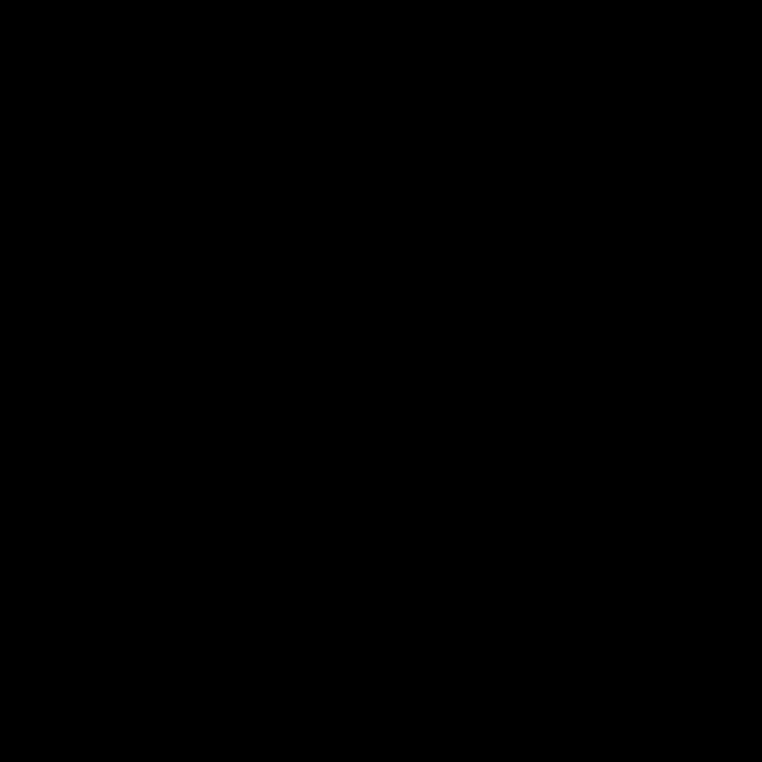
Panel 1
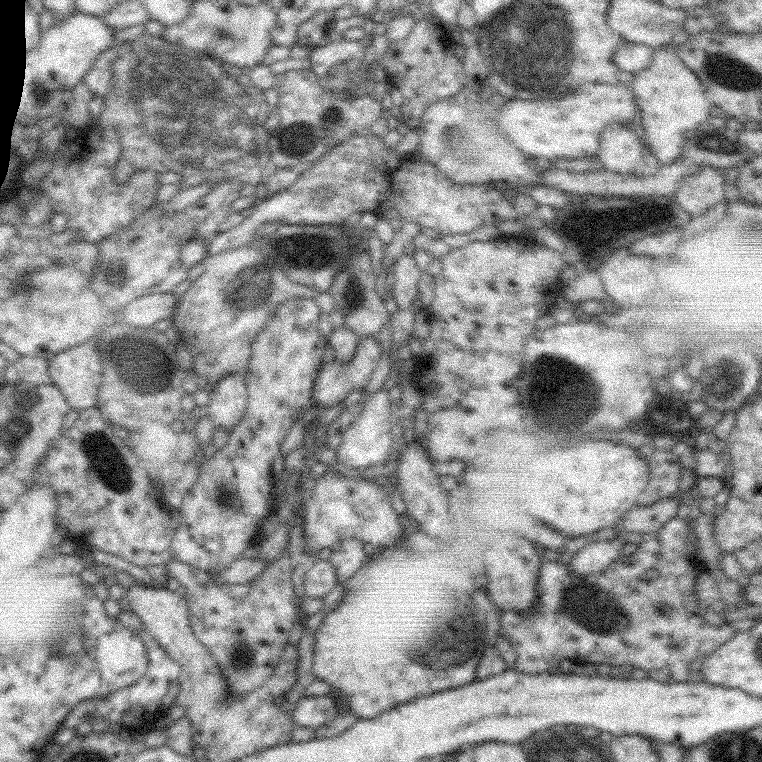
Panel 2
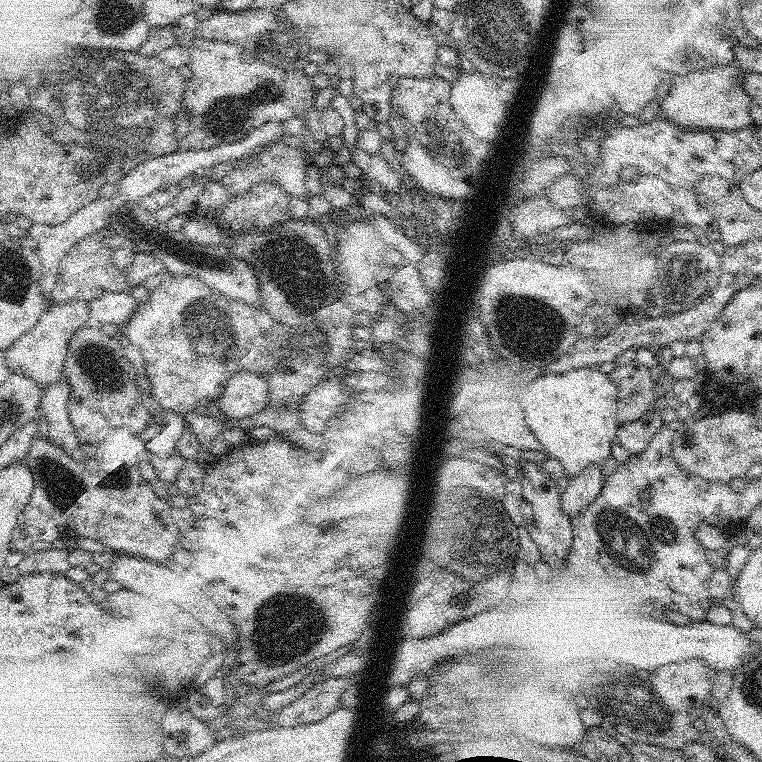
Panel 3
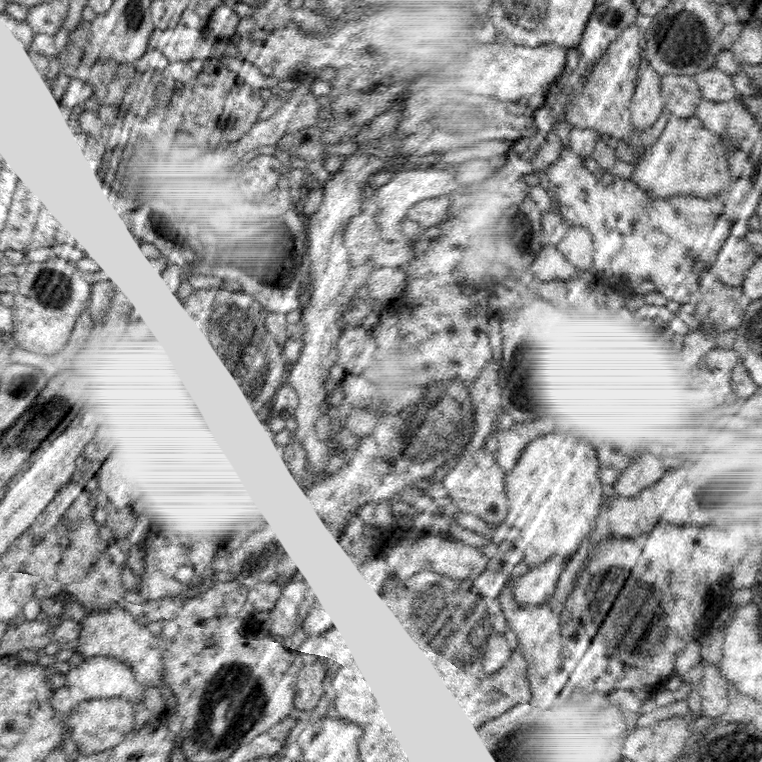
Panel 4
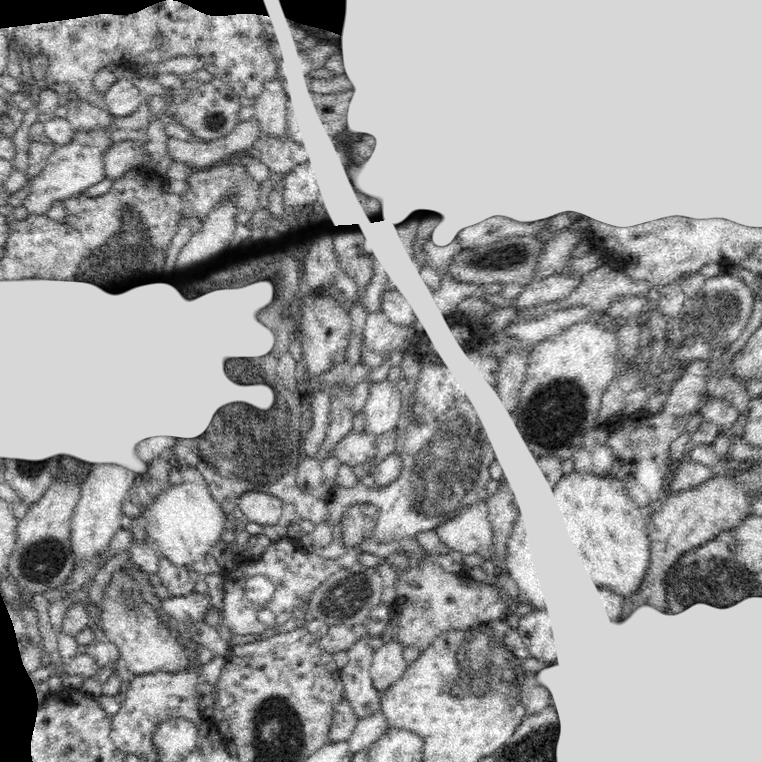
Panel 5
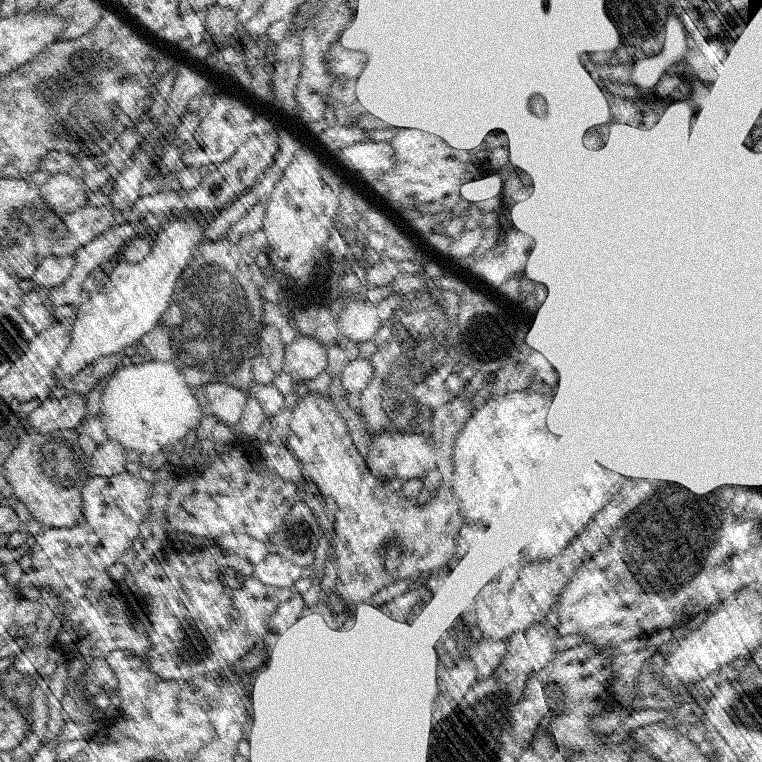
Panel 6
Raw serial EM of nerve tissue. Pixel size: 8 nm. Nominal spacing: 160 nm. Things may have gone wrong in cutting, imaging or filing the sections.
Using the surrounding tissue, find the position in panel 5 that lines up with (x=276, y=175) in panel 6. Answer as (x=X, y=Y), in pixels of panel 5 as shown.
(x=299, y=271)

